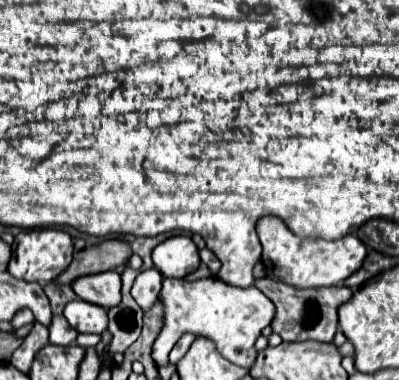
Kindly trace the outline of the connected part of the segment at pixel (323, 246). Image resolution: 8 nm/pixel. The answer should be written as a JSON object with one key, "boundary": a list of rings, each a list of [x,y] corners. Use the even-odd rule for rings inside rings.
{"boundary":[[[261,217],[257,221],[257,235],[263,245],[261,259],[263,263],[267,263],[265,265],[267,271],[279,281],[285,281],[287,285],[293,285],[297,289],[341,285],[349,275],[353,275],[361,267],[367,255],[365,245],[355,235],[347,235],[339,241],[325,241],[325,239],[301,241],[277,217]]]}

